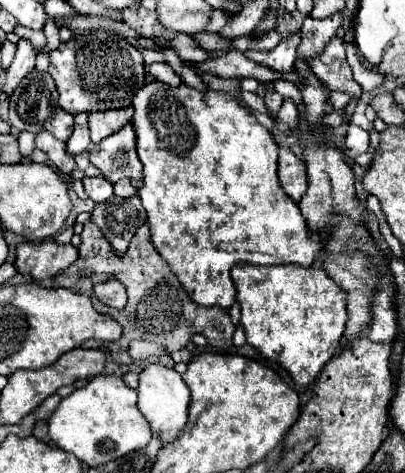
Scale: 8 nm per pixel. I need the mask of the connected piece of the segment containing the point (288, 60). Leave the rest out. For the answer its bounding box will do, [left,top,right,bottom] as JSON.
[244,30,300,74]

